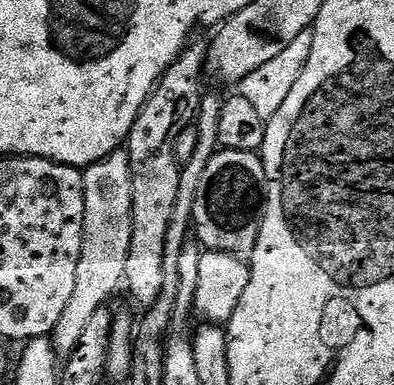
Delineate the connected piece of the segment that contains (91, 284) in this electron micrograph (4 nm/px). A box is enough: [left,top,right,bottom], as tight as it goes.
[52,149,132,360]

